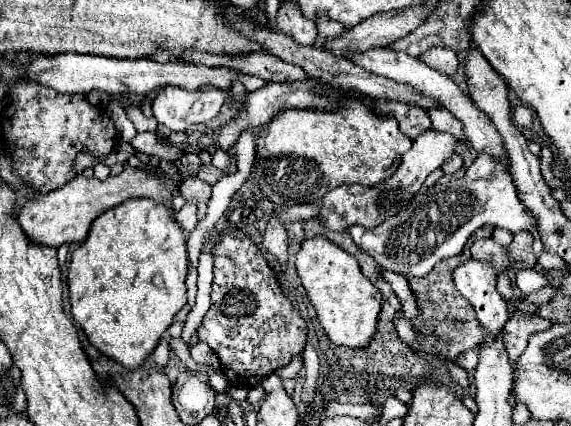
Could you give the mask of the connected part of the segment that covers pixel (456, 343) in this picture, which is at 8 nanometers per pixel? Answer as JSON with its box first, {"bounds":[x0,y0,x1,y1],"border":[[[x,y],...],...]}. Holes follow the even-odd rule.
{"bounds":[395,225,493,361],"border":[[[491,225],[481,227],[479,231],[475,231],[475,235],[471,235],[471,239],[465,243],[463,253],[461,253],[459,257],[451,257],[451,259],[439,261],[439,263],[433,267],[431,275],[427,275],[427,277],[405,277],[405,279],[409,281],[409,289],[411,289],[413,299],[415,299],[417,309],[419,309],[419,315],[413,317],[413,319],[407,319],[403,313],[399,313],[399,315],[395,317],[395,327],[397,327],[397,333],[401,335],[399,339],[401,339],[405,345],[409,345],[409,347],[415,349],[415,351],[421,351],[421,353],[429,353],[429,355],[433,355],[433,357],[439,357],[439,359],[451,359],[451,361],[455,361],[459,355],[475,349],[475,347],[485,339],[485,329],[483,329],[481,323],[477,321],[471,303],[467,303],[467,299],[463,299],[463,297],[455,291],[455,287],[453,287],[453,283],[451,283],[451,271],[453,271],[455,267],[459,267],[461,263],[465,263],[465,261],[471,257],[471,253],[469,253],[471,243],[475,243],[477,239],[491,237],[491,231],[493,231]],[[453,321],[463,321],[463,325],[461,325],[461,327],[455,327]],[[415,327],[417,327],[417,331],[419,331],[417,337],[413,335],[413,329],[415,329]]]}

